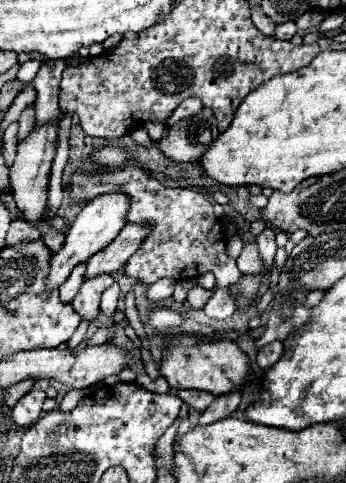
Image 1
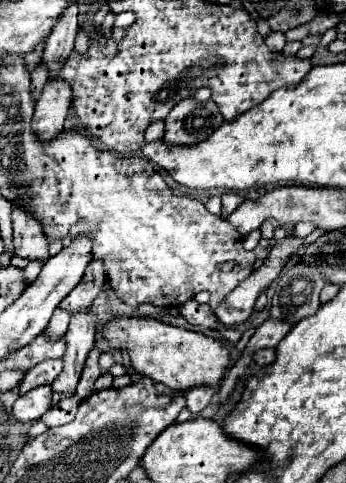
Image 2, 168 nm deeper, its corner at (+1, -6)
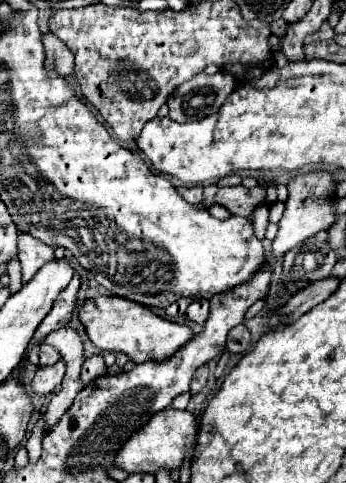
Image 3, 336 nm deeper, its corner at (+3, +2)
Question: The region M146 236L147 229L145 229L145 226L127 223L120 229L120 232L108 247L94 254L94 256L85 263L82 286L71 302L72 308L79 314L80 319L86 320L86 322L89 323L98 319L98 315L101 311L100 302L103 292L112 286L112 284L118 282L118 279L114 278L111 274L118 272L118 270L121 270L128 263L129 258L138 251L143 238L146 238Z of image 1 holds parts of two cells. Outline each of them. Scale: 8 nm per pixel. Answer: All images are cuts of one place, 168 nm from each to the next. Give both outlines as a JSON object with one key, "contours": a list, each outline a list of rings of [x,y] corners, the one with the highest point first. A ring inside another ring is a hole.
{"contours":[[[[125,224],[108,247],[94,254],[85,263],[83,281],[94,278],[95,275],[111,275],[121,270],[128,263],[129,258],[138,251],[146,236],[145,226]]],[[[107,274],[95,275],[94,278],[83,281],[80,291],[77,291],[71,302],[72,308],[79,314],[80,319],[89,323],[98,319],[103,292],[117,282],[118,279]]]]}

